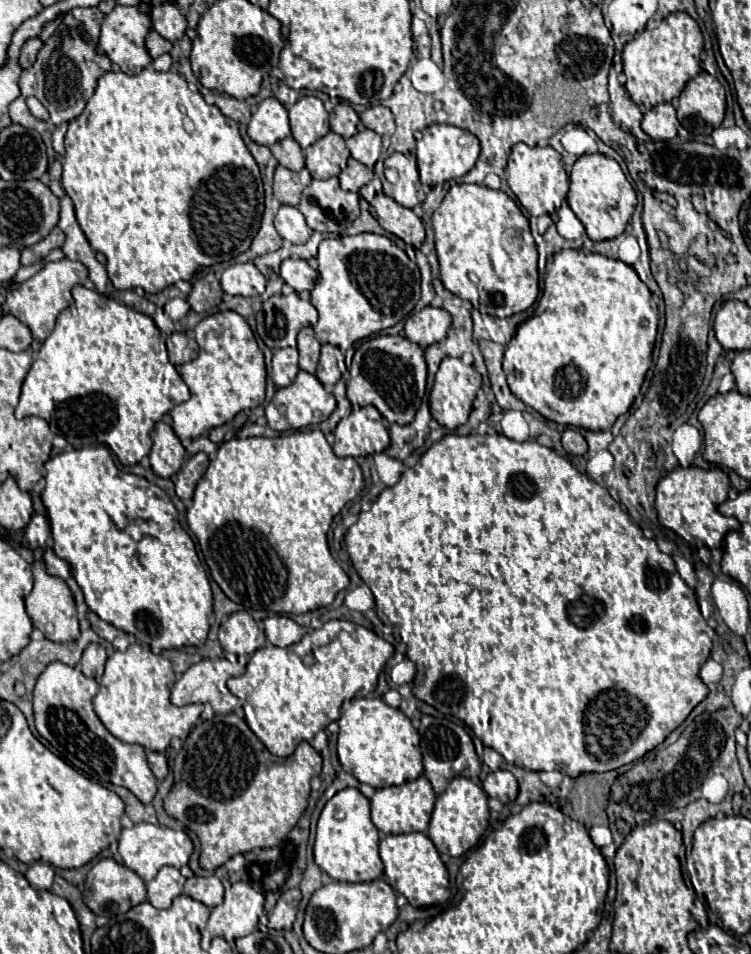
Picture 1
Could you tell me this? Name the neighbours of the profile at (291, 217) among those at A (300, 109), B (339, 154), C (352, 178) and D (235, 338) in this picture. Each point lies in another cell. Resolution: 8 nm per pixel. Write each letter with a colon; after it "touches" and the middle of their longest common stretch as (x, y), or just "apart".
A: apart
B: apart
C: apart
D: apart

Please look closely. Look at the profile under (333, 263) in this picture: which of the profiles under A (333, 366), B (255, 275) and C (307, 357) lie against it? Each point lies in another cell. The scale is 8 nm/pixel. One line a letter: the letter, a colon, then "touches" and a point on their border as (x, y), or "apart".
A: touches (334, 345)
B: apart
C: touches (315, 336)

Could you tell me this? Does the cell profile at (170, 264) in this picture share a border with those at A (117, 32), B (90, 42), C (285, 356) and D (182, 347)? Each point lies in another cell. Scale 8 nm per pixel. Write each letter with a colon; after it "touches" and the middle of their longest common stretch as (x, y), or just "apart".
A: touches (131, 74)
B: touches (91, 96)
C: apart
D: apart

